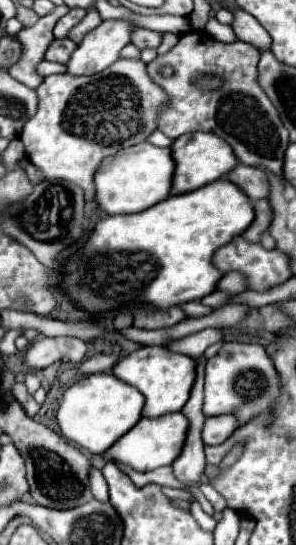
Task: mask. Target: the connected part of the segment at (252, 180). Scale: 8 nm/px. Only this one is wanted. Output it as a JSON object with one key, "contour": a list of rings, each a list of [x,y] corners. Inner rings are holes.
{"contour":[[[238,164],[226,174],[226,180],[236,184],[250,200],[266,198],[268,196],[268,180],[260,168]]]}

